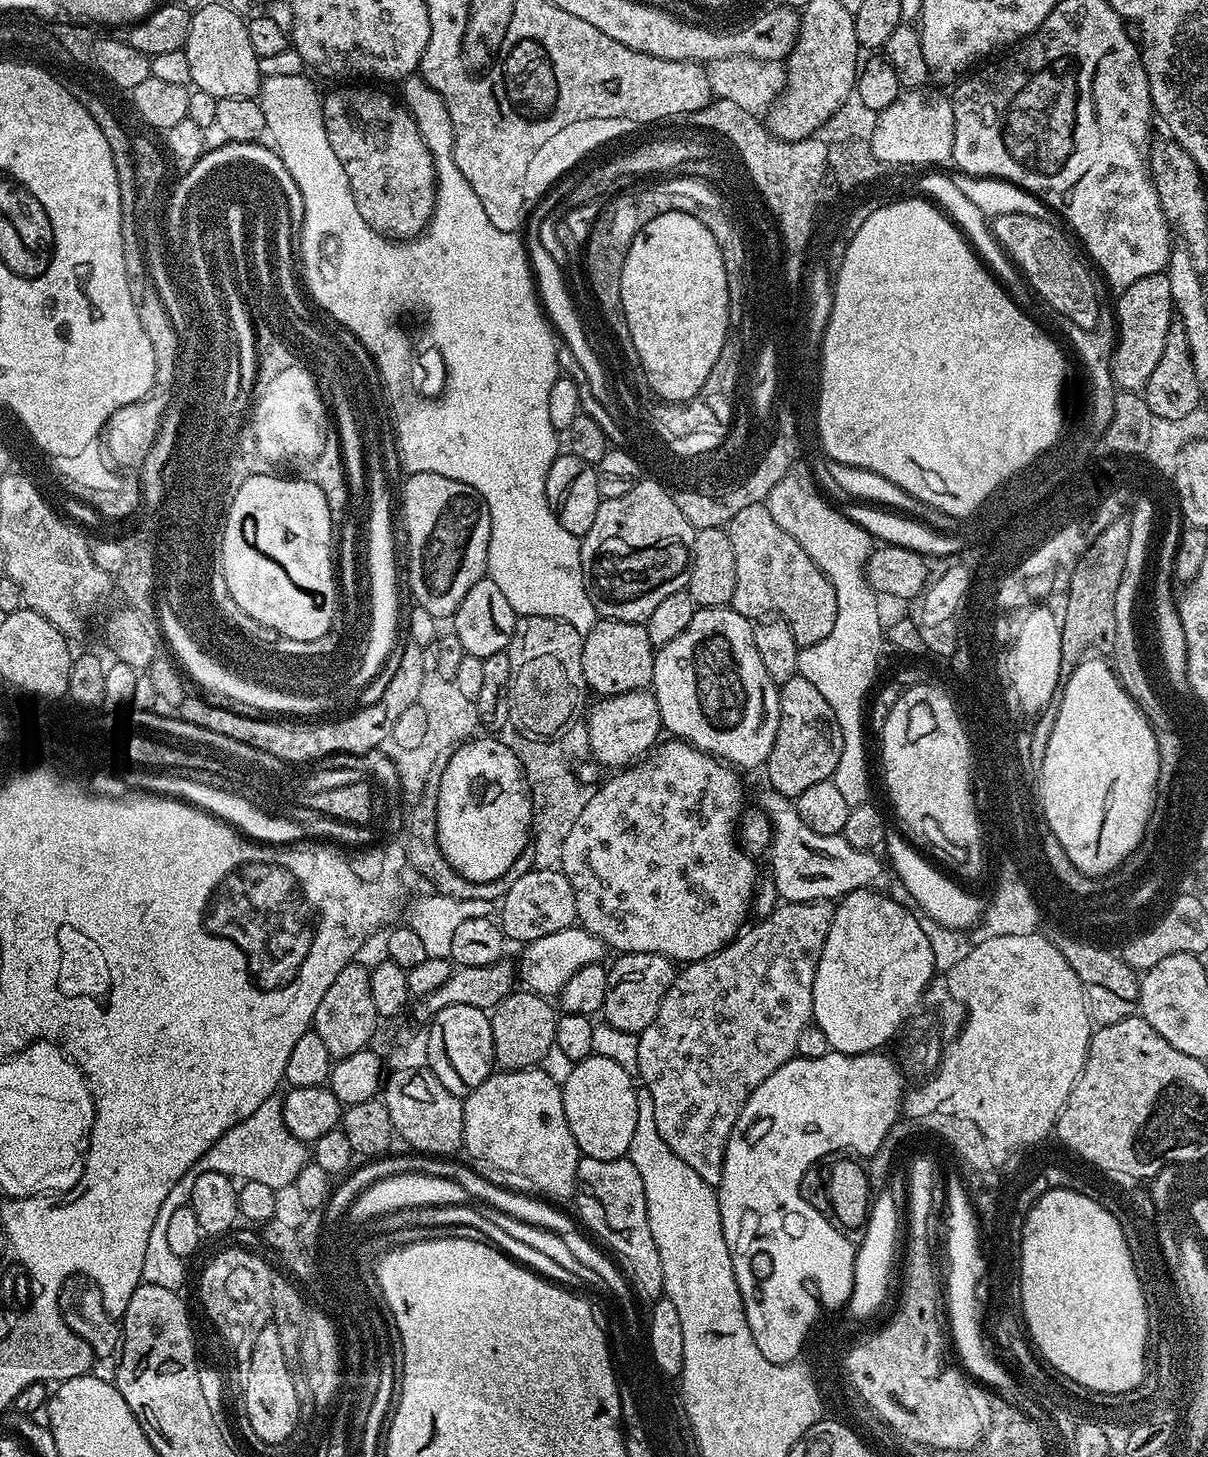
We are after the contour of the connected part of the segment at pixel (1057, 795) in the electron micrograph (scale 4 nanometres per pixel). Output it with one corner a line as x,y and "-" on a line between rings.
1084,658
1080,665
1072,672
1072,677
1065,679
1062,684
1062,691
1058,696
1060,709
1054,722
1054,730
1050,734
1050,742
1046,746
1046,758
1038,765
1038,782
1042,785
1044,796
1047,797
1048,816
1046,822
1058,840
1064,841
1069,856
1072,856
1074,866
1085,875
1090,877
1103,877
1115,871
1119,866
1133,855
1132,845
1144,841
1140,834
1144,826
1144,818
1151,818
1153,804
1156,800
1156,781
1159,778
1159,750
1155,742
1155,734
1152,726
1148,723
1147,717
1141,712
1139,705
1128,695
1124,688
1121,677
1112,673
1109,661
1104,658

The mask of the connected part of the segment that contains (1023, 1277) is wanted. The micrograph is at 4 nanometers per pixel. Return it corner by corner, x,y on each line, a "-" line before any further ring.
1054,1188
1038,1197
1024,1219
1023,1236
1020,1246
1020,1298
1019,1307
1024,1307
1024,1320
1032,1335
1035,1351
1046,1361
1049,1368
1061,1372
1066,1378
1074,1378
1081,1389
1092,1392
1117,1392
1124,1394
1128,1384
1140,1380
1140,1348
1144,1348
1144,1304
1140,1304
1141,1287
1137,1287
1136,1267
1130,1252
1124,1252
1126,1244
1121,1217
1104,1209
1094,1198
1080,1193
1076,1188

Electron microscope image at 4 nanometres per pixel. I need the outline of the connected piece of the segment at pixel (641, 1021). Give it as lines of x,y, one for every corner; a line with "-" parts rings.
626,952
617,955
615,959
608,968
608,989
602,1009
602,1020
603,1023
614,1026
614,1030
638,1034
646,1030
650,1022
654,1022
654,1014
658,1014
658,1006
662,1006
662,998
666,990
670,990
678,968
662,954

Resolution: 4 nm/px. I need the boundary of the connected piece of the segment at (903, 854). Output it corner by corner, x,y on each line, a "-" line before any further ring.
892,828
885,831
884,851
886,850
888,862
894,876
898,876
905,890
910,894
911,898
922,908
923,915
930,917
940,925
946,926
948,929
956,931
967,931
973,929
981,920
985,909
985,899
980,898
976,894
968,892
962,888
959,881
945,874
937,865
934,865
916,846
910,843
899,831
892,831

